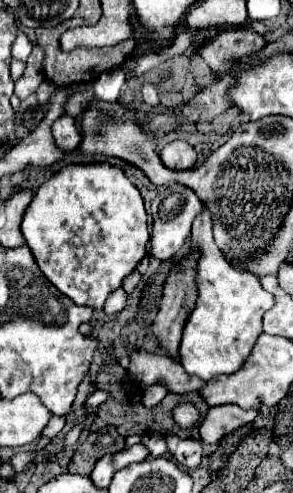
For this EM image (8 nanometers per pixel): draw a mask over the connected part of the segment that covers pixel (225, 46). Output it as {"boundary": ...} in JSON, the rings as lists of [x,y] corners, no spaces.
{"boundary":[[[242,28],[238,32],[220,32],[208,46],[198,50],[198,58],[210,66],[212,72],[224,74],[234,60],[260,52],[266,46],[264,36],[252,28]]]}

